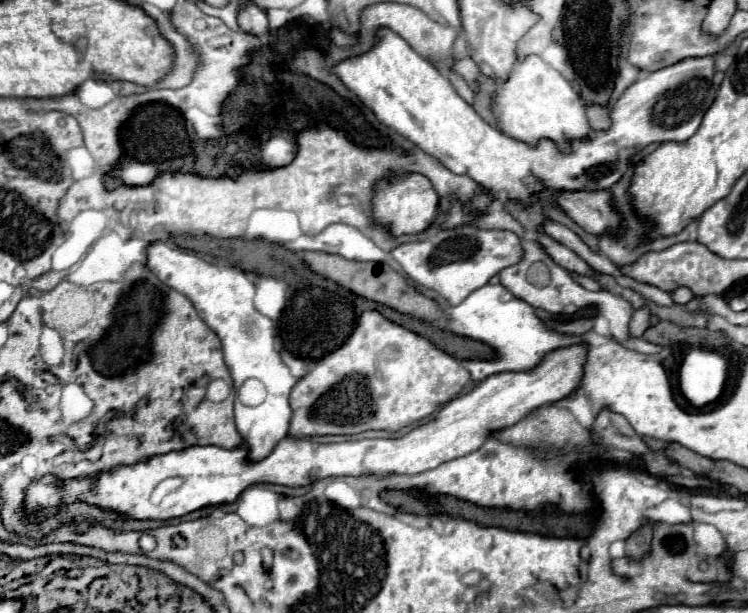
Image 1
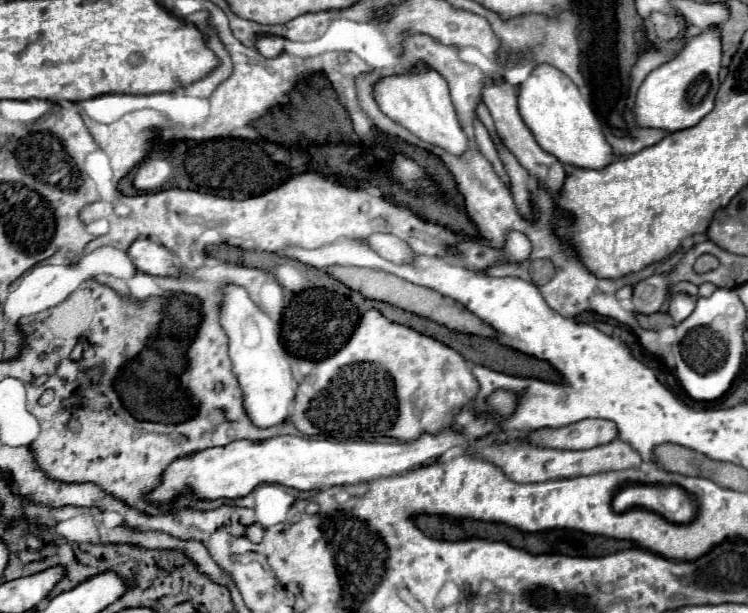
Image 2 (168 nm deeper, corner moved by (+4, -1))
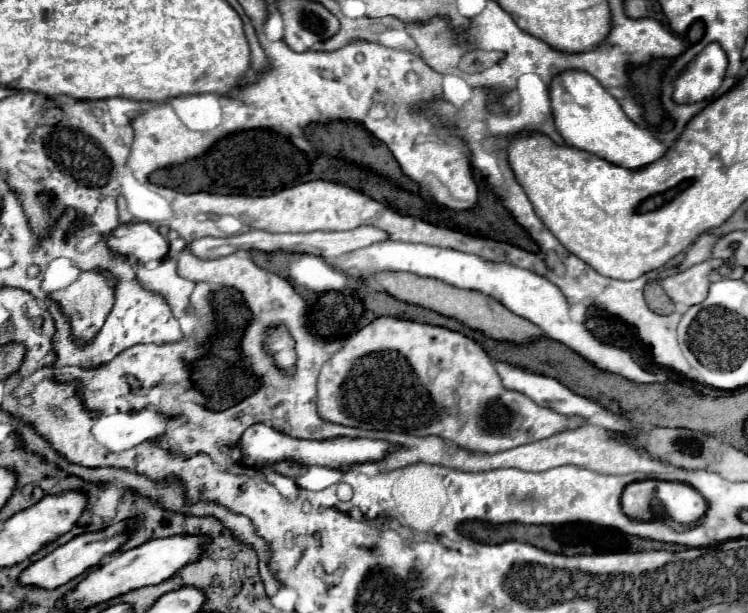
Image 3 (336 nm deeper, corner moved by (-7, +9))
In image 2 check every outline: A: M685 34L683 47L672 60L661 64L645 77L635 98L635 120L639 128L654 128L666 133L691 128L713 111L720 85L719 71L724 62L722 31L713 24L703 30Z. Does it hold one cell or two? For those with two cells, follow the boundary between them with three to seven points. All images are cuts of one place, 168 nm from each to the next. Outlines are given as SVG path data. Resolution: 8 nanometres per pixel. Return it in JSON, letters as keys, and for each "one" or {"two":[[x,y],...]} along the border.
{"A":"one"}

